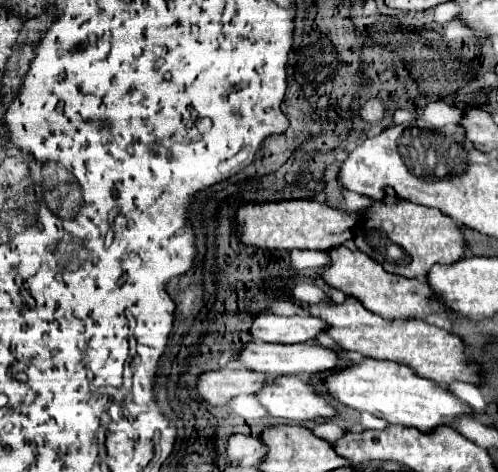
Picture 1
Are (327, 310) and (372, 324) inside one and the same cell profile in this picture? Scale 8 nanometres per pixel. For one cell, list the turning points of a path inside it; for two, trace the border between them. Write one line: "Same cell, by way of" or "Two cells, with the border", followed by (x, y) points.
Same cell, by way of (356, 320), (370, 321)

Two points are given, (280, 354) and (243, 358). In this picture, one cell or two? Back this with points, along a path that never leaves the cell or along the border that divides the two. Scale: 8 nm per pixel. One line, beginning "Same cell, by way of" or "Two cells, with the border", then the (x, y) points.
Same cell, by way of (261, 357)

